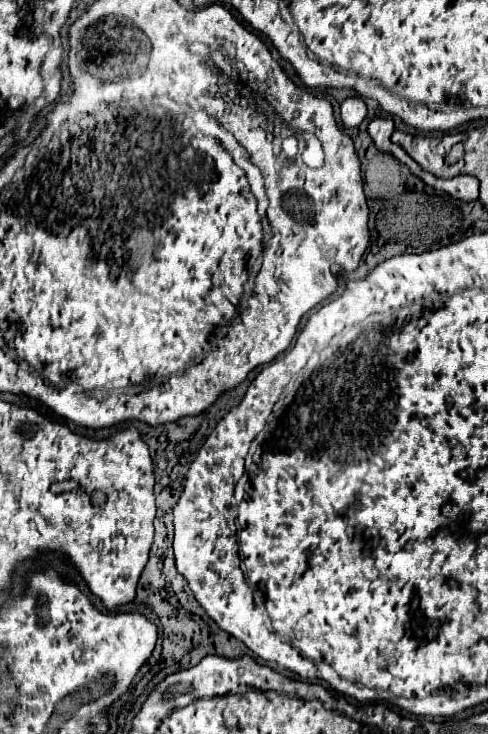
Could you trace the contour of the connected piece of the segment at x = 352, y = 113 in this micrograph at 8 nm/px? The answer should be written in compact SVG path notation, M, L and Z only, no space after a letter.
M359 96L345 98L345 100L341 102L341 118L343 118L343 124L345 124L347 128L359 126L359 124L365 120L365 114L367 114L365 102L363 102Z

